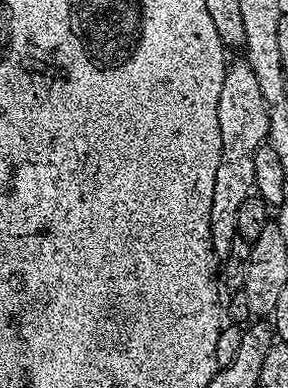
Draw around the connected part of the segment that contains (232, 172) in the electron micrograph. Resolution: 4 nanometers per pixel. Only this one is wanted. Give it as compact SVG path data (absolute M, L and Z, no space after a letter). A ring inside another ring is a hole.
M241 59L228 66L223 79L223 91L219 91L219 168L215 170L215 191L211 198L211 243L214 254L225 258L231 251L231 243L237 238L237 216L243 199L254 192L255 151L266 144L269 136L269 116L263 99L259 79L249 66L248 60Z

